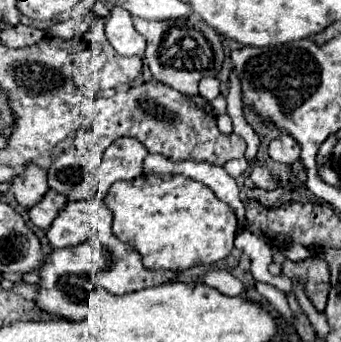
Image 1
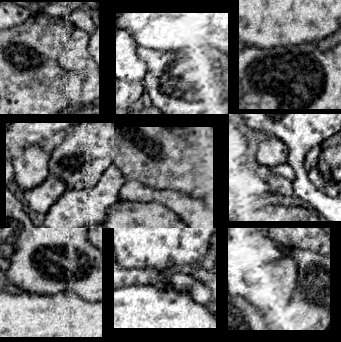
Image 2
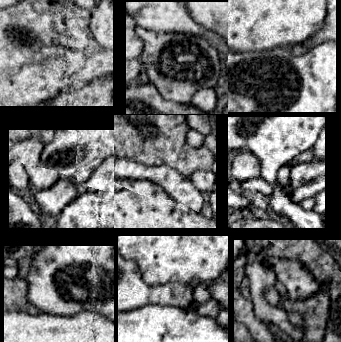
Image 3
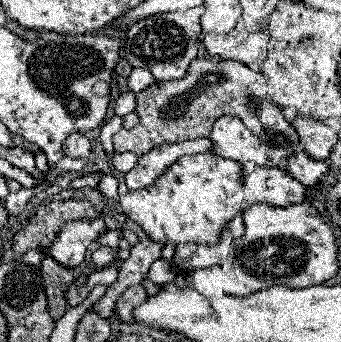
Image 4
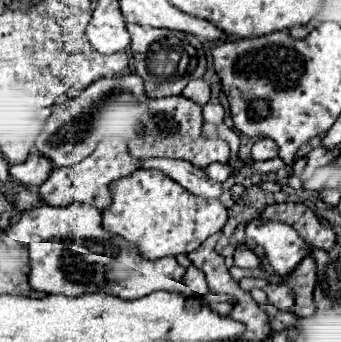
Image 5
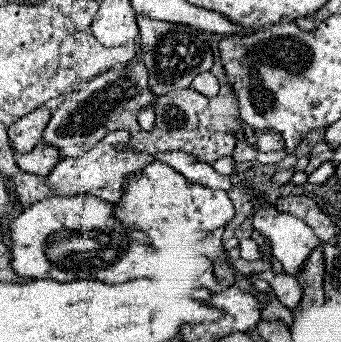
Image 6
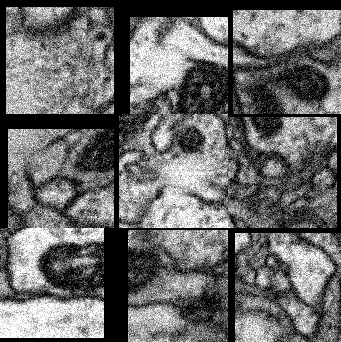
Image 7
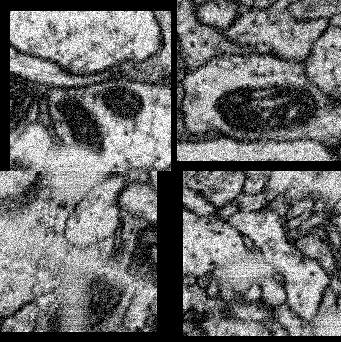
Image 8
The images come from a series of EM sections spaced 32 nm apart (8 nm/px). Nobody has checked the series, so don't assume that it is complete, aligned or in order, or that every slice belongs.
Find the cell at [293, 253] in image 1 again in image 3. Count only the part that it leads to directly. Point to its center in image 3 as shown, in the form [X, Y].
[300, 284]

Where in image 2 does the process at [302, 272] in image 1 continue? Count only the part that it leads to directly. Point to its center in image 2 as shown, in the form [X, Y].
[280, 274]

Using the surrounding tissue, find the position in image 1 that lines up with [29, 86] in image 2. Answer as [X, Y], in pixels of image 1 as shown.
[44, 106]

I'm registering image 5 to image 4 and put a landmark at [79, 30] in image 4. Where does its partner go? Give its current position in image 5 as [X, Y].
[250, 34]

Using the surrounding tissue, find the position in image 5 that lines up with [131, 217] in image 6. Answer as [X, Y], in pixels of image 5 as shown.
[124, 225]

